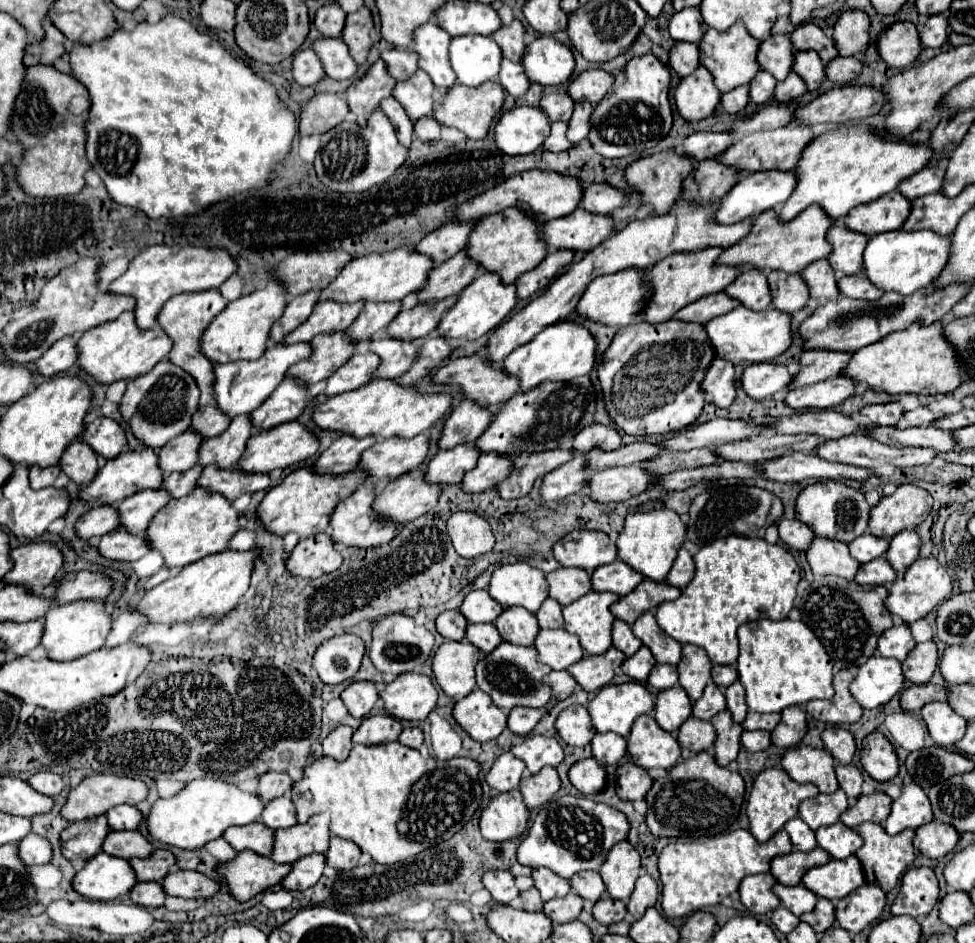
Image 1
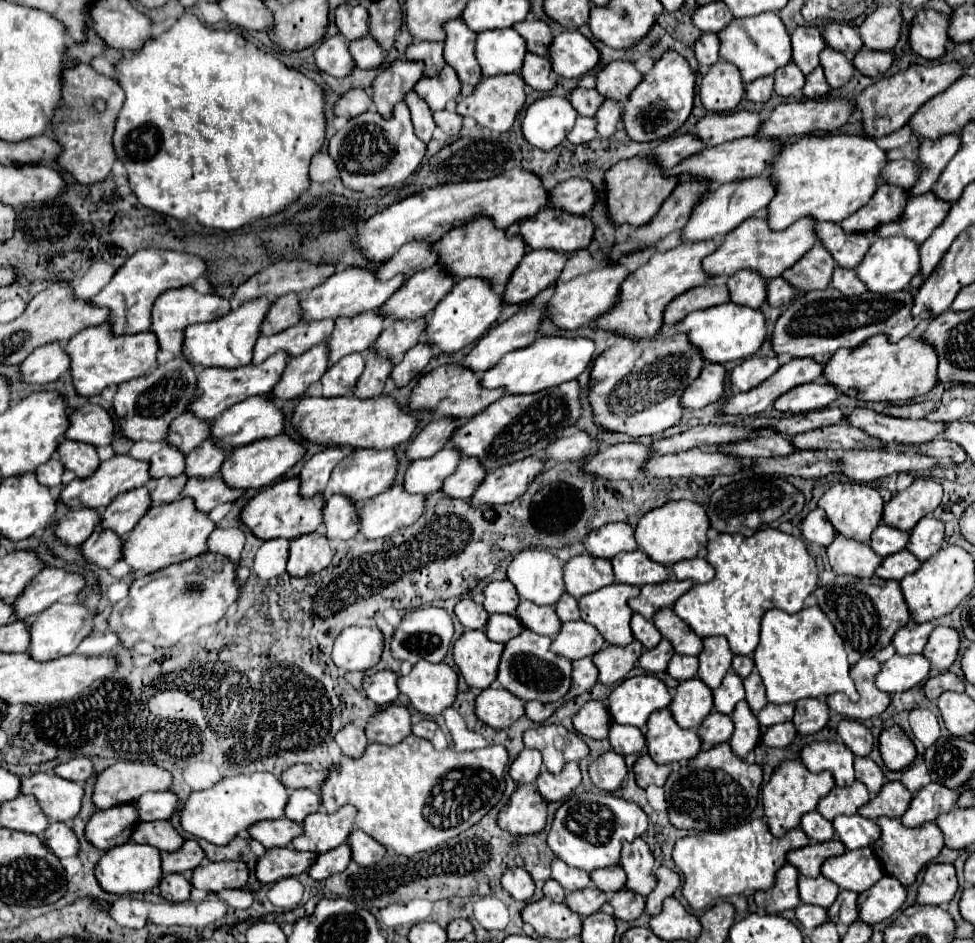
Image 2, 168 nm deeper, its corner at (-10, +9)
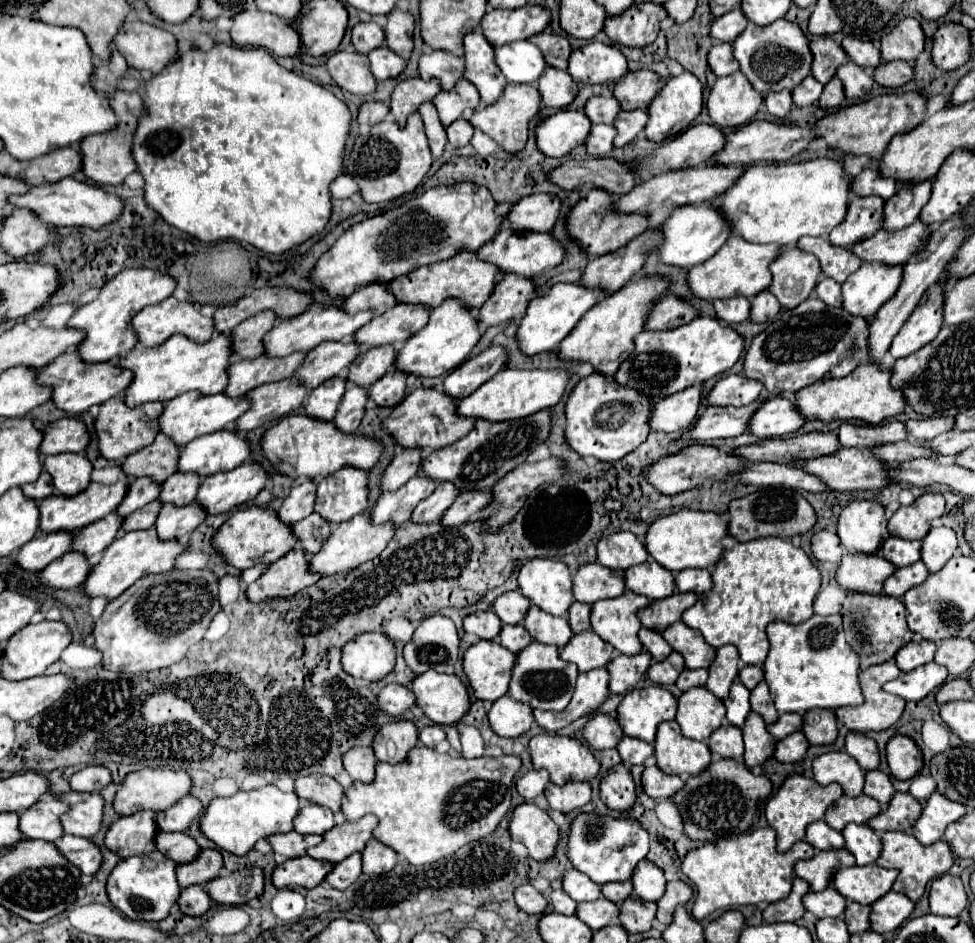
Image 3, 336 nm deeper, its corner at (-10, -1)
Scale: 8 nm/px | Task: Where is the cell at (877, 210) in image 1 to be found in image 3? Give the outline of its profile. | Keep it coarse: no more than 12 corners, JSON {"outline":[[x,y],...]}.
{"outline":[[880,196],[852,198],[830,244],[850,248],[882,228]]}

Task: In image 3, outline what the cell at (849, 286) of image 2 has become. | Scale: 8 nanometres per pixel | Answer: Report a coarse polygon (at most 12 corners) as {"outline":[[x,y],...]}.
{"outline":[[822,278],[814,296],[830,306],[842,304],[840,284]]}

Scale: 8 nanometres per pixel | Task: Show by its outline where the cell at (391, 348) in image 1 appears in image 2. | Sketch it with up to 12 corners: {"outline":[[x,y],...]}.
{"outline":[[364,352],[366,370],[356,386],[358,398],[380,396],[394,360]]}

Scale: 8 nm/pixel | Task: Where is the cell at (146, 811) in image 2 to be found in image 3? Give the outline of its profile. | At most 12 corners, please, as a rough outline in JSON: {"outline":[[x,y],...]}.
{"outline":[[194,796],[158,812],[158,828],[182,832],[202,814]]}

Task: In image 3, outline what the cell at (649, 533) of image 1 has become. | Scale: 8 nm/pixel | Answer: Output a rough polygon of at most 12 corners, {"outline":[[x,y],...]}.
{"outline":[[716,512],[658,518],[648,554],[670,572],[712,568],[728,534]]}

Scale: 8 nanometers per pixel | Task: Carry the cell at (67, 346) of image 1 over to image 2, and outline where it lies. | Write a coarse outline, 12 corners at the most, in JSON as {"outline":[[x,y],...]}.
{"outline":[[62,342],[36,348],[20,364],[24,382],[48,384],[70,370]]}

